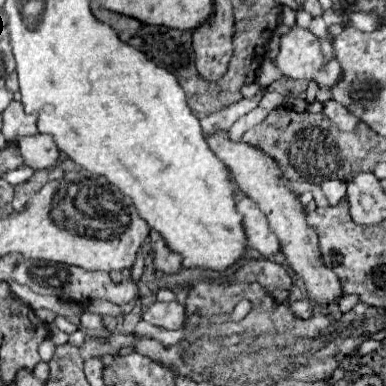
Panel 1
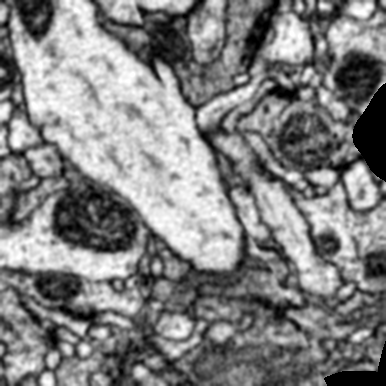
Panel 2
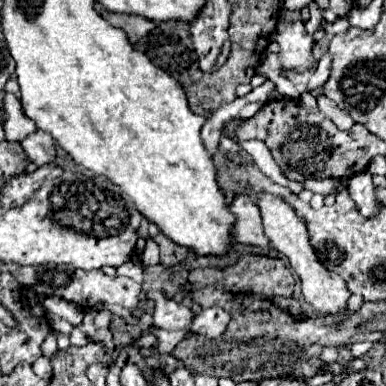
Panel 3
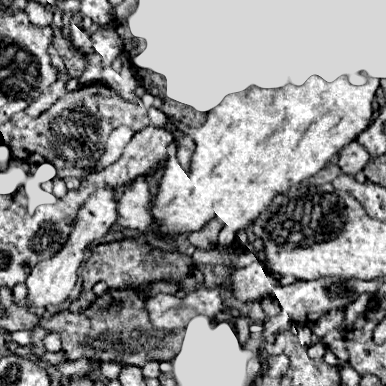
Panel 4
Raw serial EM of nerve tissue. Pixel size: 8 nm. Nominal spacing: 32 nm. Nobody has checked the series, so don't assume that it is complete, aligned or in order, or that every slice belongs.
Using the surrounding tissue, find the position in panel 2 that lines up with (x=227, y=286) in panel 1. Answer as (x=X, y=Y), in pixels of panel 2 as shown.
(x=232, y=297)

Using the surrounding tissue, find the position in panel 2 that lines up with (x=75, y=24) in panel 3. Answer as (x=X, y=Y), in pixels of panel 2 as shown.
(x=80, y=35)

